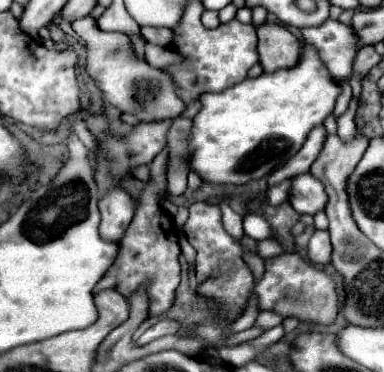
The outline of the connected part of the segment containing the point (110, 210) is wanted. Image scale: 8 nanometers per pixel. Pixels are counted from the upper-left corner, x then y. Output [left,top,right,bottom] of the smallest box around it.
[100,188,134,244]

